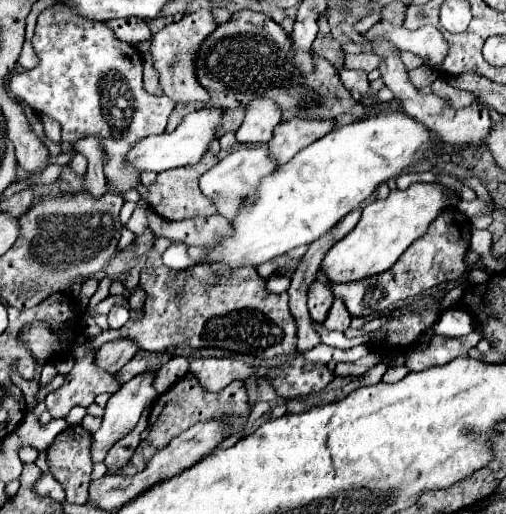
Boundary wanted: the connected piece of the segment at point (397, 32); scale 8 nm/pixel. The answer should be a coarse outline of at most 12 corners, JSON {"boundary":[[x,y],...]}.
{"boundary":[[379,21],[363,37],[385,37],[437,71],[447,41],[431,25],[407,31]]}

